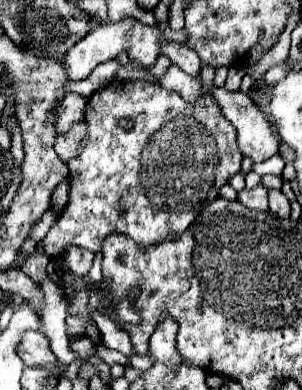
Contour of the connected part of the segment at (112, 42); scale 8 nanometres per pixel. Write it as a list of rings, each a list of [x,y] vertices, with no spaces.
[[[124,19],[120,23],[108,23],[108,25],[102,25],[102,27],[96,27],[90,35],[86,35],[82,41],[78,41],[64,57],[64,67],[66,67],[66,79],[68,81],[80,81],[80,79],[86,79],[90,77],[90,73],[110,61],[110,59],[116,59],[118,53],[126,51],[130,61],[142,65],[142,67],[152,67],[156,63],[156,59],[162,55],[160,50],[161,31],[158,25],[145,25],[140,23],[138,19]]]

